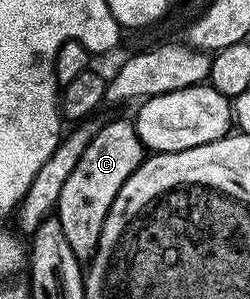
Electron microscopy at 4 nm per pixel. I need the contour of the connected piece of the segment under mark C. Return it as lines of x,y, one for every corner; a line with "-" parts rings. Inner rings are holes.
131,120
104,123
101,130
90,140
86,151
78,165
74,167
69,179
63,184
61,197
56,203
55,216
60,218
62,231
74,250
74,255
82,263
96,254
100,246
100,232
104,226
106,215
126,179
134,175
134,171
146,156
143,143
139,141

